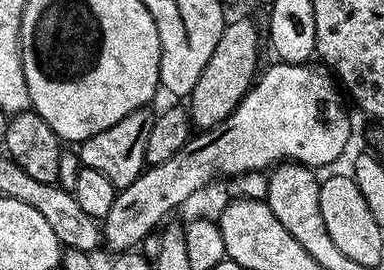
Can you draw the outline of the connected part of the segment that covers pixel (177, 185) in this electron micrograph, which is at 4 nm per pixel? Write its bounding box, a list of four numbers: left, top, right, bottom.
[103,61,349,252]

